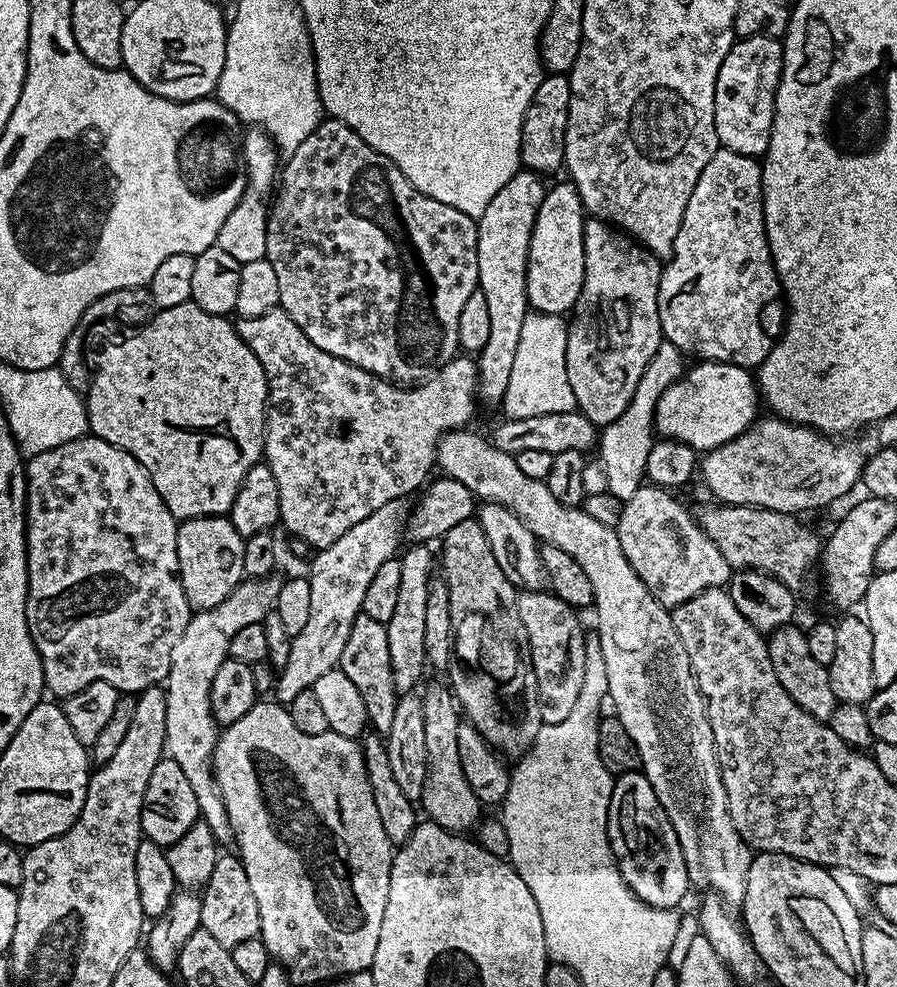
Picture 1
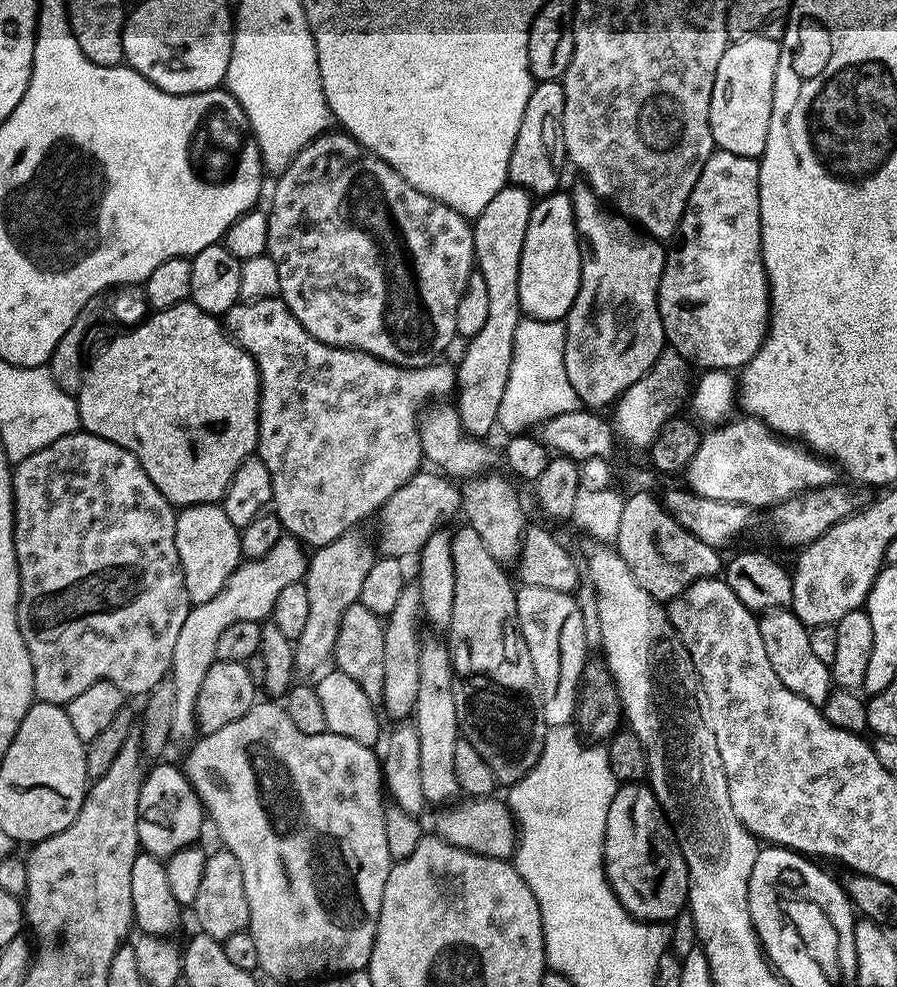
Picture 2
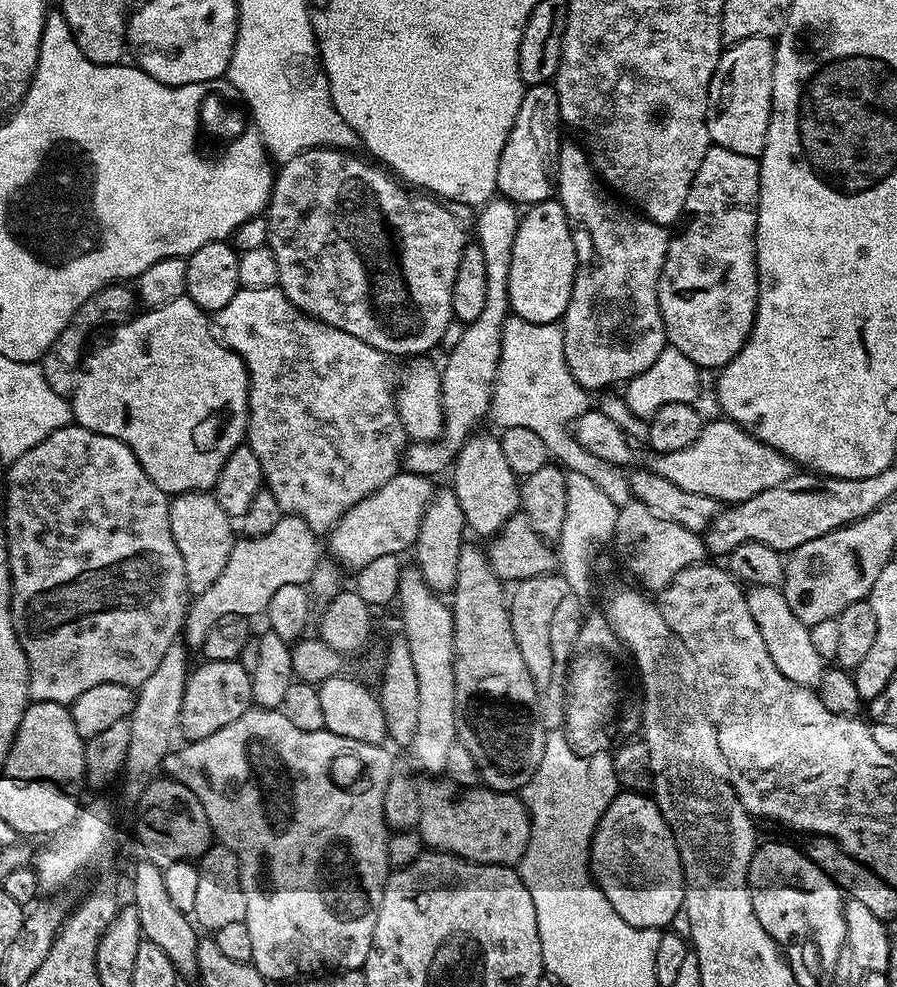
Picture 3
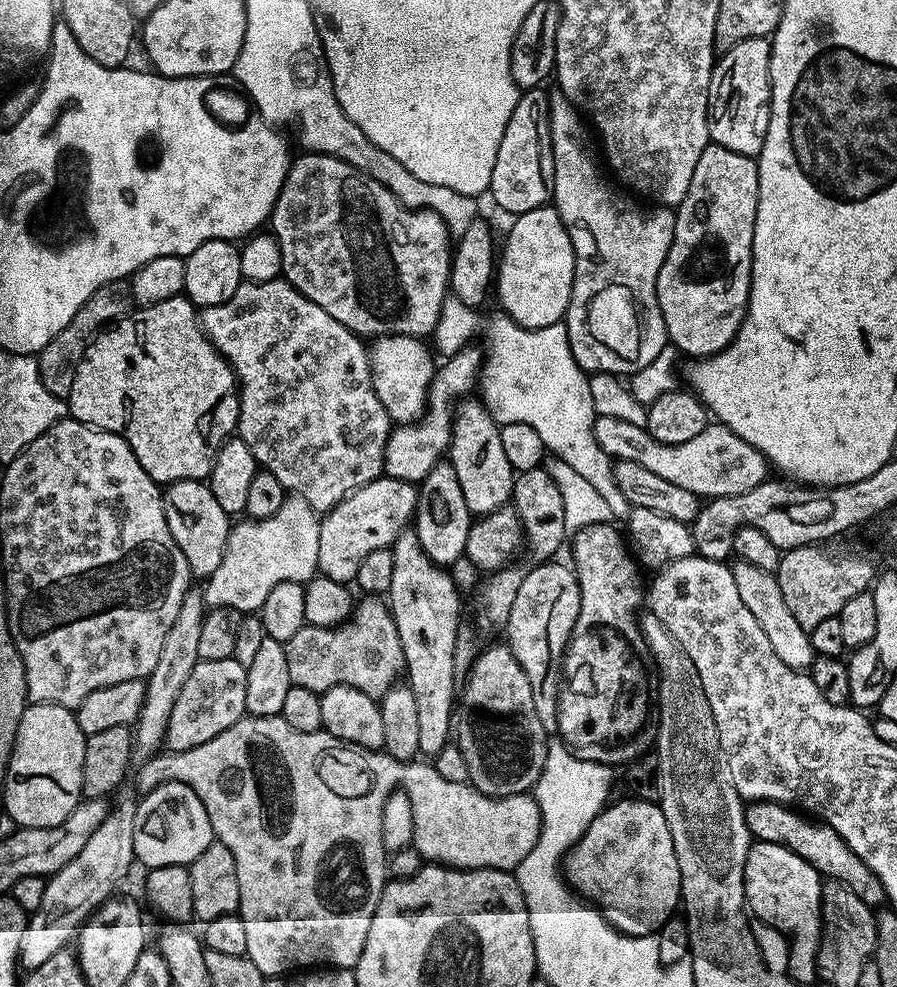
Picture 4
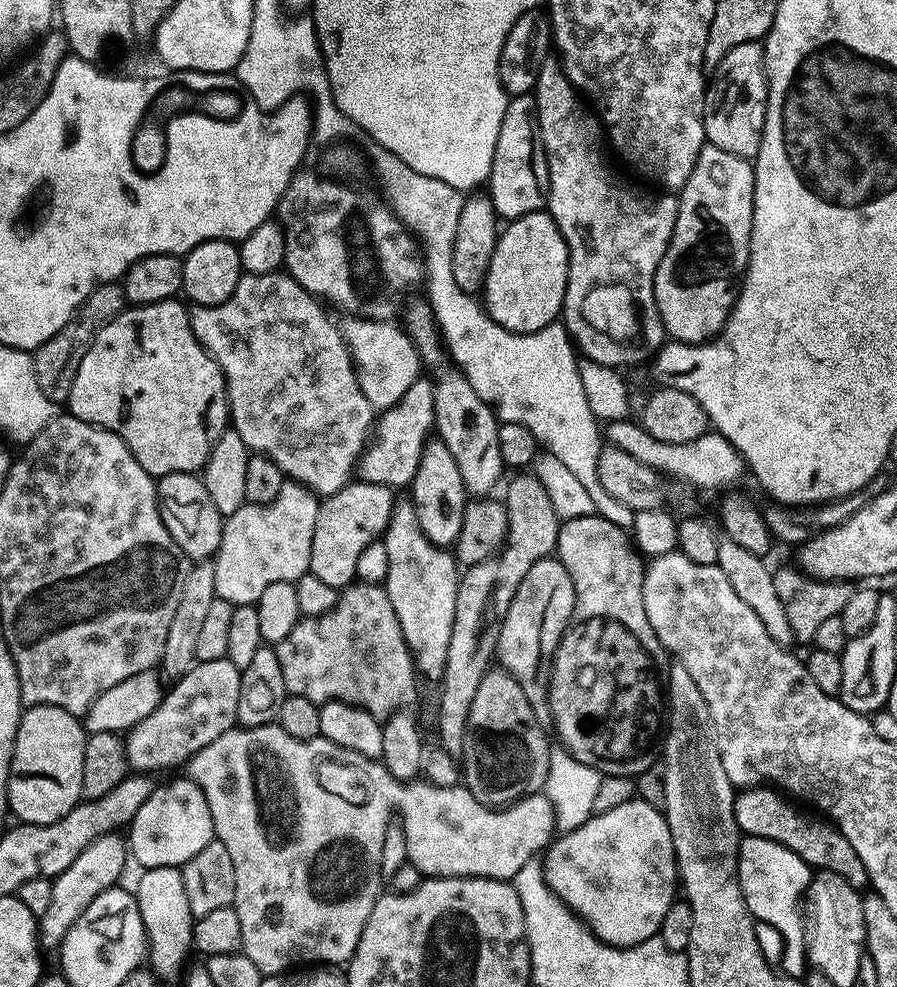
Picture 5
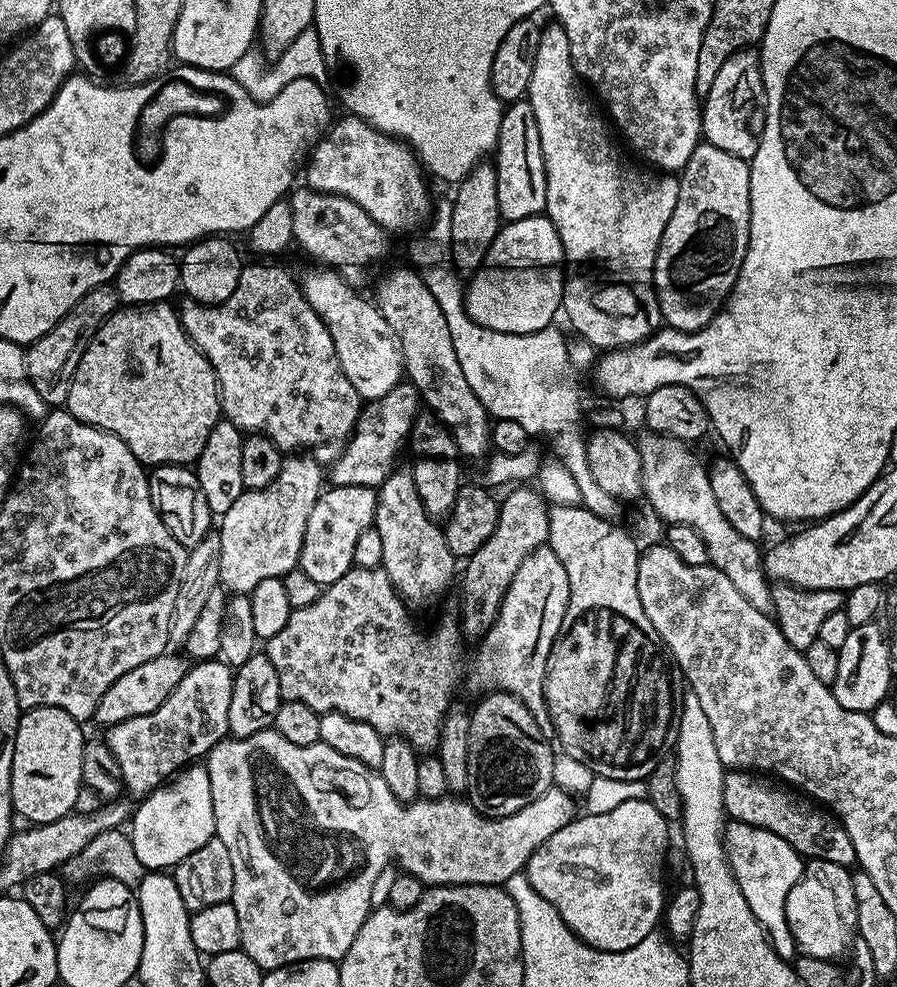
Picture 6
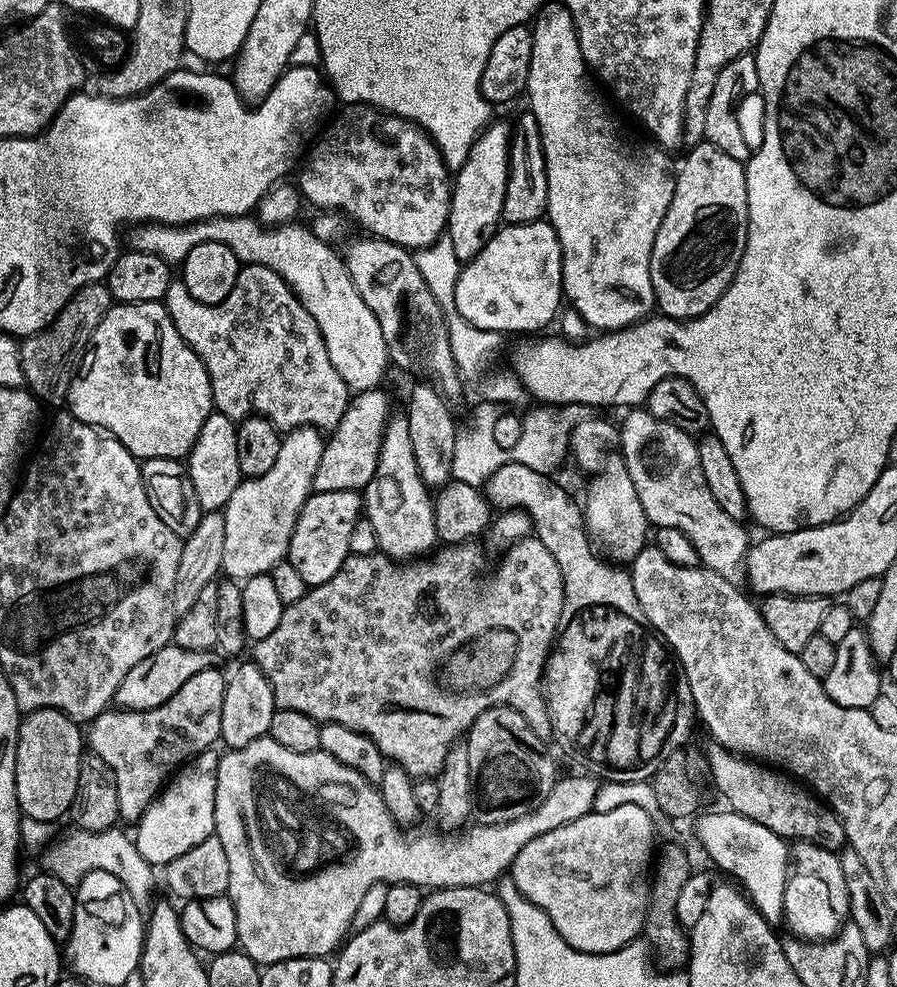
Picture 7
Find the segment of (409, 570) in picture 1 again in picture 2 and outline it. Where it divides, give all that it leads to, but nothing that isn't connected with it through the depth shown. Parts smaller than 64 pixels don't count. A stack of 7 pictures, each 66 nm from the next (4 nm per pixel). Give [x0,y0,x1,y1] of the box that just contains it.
[382,583,422,722]

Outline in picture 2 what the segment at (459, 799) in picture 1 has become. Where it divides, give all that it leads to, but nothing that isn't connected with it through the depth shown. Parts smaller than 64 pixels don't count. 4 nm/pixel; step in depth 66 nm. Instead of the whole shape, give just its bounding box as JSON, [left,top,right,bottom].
[414,639,461,805]

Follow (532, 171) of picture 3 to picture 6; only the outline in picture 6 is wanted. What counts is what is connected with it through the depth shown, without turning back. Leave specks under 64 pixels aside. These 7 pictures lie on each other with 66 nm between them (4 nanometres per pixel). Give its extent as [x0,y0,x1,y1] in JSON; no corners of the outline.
[495,98,546,222]

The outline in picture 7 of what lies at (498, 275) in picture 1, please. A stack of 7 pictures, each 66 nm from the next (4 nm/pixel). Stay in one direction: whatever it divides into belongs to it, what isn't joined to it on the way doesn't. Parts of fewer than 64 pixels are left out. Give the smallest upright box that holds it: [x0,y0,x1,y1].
[312,387,390,492]

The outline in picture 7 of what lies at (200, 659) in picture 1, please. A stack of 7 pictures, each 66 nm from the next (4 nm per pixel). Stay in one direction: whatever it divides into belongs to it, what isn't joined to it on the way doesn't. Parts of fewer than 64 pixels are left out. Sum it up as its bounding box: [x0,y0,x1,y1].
[220,428,324,582]

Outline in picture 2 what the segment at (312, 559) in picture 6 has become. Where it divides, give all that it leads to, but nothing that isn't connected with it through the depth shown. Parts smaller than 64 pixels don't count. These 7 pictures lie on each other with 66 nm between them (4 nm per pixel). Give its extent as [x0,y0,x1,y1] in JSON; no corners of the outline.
[378,470,462,557]

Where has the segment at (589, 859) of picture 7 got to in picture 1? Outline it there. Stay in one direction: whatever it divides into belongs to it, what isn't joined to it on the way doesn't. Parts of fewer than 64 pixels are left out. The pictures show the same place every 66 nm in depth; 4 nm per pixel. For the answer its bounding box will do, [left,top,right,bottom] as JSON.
[608,771,690,908]

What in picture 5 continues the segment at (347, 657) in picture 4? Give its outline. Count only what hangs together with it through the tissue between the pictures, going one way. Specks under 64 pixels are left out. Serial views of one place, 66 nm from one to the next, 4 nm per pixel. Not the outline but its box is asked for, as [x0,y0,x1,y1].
[275,582,418,718]

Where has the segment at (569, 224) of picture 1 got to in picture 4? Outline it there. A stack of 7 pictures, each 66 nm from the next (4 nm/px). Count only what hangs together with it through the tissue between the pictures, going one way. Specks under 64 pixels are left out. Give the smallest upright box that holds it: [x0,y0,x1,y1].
[494,206,574,328]

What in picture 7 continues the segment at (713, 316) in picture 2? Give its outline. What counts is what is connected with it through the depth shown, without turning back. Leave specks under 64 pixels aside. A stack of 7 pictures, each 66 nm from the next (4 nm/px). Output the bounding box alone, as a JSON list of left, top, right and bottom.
[650,142,748,320]

